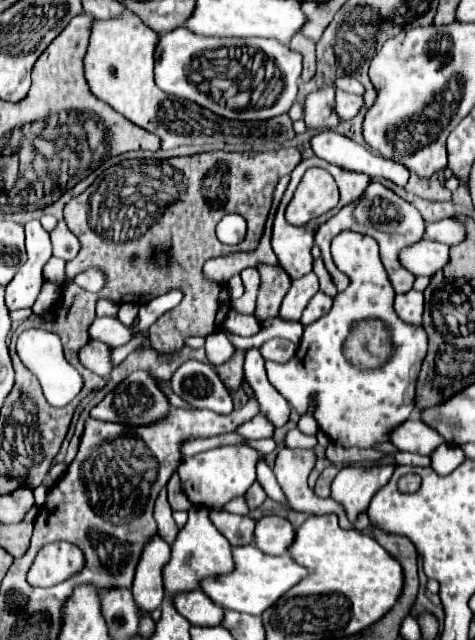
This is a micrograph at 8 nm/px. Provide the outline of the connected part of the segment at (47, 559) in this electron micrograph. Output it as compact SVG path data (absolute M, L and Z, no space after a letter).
M52 542L38 552L28 572L28 582L32 582L32 586L50 588L76 576L84 564L84 554L76 544Z

